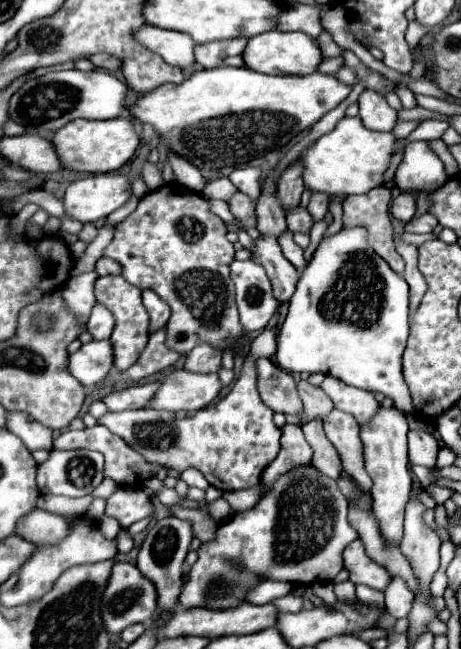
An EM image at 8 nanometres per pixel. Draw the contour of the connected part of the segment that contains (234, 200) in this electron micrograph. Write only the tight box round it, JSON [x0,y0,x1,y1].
[229,193,255,227]

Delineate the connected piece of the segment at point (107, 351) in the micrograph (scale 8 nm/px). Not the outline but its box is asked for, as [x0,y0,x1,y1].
[69,339,113,389]

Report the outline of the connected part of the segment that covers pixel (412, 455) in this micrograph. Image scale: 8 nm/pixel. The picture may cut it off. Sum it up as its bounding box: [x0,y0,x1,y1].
[409,431,439,469]

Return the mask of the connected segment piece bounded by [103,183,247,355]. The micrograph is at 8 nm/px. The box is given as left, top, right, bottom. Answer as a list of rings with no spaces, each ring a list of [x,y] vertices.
[[[165,183],[157,191],[147,193],[139,201],[137,209],[117,225],[113,241],[103,251],[103,257],[111,257],[121,265],[121,275],[129,283],[139,289],[155,291],[171,307],[171,319],[167,323],[167,347],[179,355],[187,355],[193,347],[203,343],[209,343],[219,351],[231,349],[233,353],[247,347],[247,333],[239,321],[235,303],[235,285],[229,277],[229,263],[233,261],[235,249],[225,235],[225,223],[211,213],[209,203],[201,195],[179,183]]]

